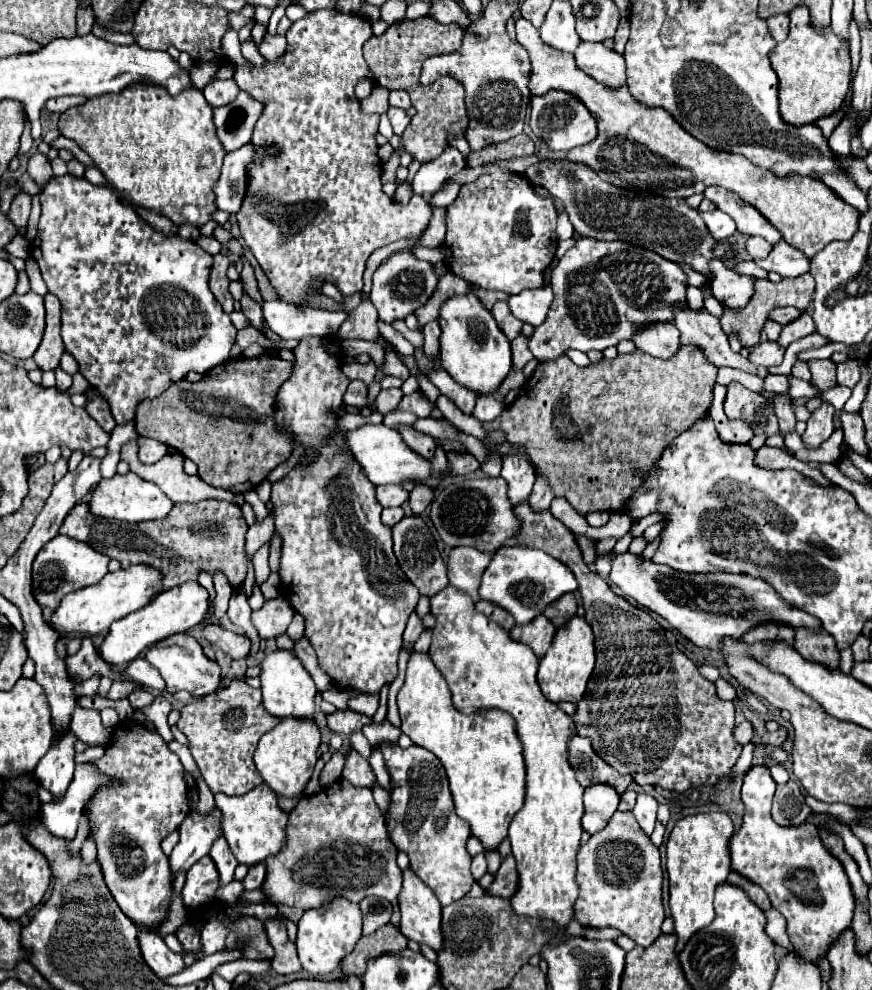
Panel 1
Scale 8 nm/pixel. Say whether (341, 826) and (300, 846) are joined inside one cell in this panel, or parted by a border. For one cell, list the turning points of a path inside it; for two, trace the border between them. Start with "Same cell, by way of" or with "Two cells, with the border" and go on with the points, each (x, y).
Same cell, by way of (325, 840)

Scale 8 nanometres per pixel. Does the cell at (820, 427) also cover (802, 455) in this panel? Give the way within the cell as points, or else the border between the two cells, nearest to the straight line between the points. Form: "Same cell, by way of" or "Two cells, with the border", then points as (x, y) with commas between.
Two cells, with the border (803, 448), (809, 450), (818, 449), (822, 445), (822, 443), (824, 443), (824, 441), (826, 441), (832, 435), (837, 426)

